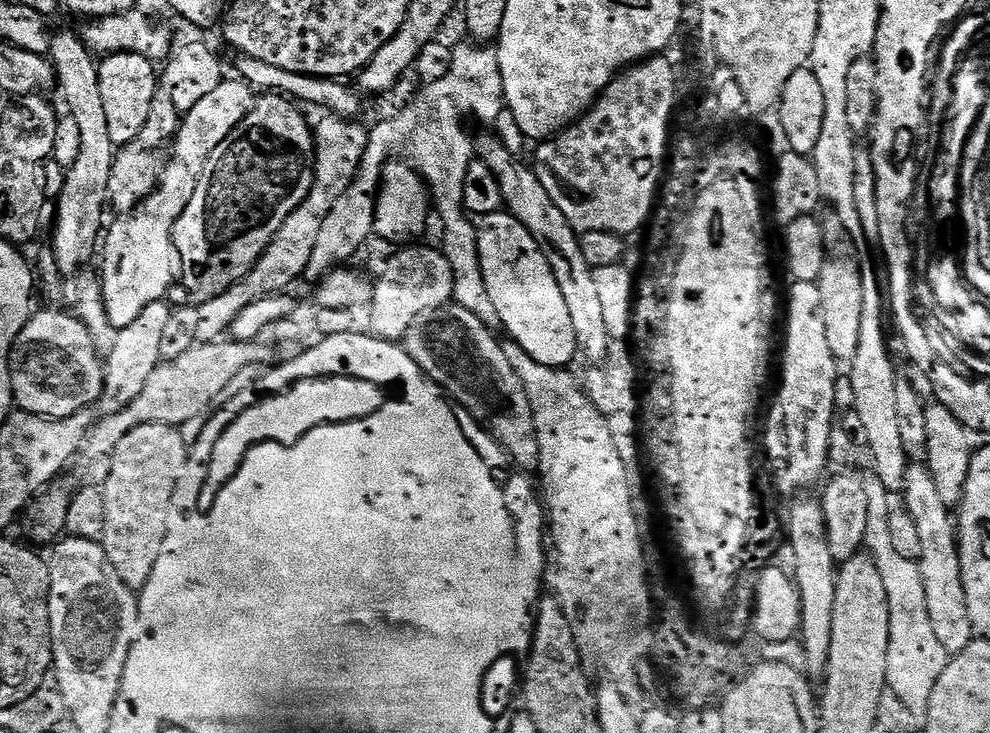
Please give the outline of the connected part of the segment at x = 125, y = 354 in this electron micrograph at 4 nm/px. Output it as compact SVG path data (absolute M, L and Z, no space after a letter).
M164 300L154 302L130 322L130 326L119 329L115 333L116 341L112 344L112 353L106 356L104 365L104 393L99 398L98 408L104 416L112 416L118 410L130 406L138 394L142 394L142 386L146 386L150 374L162 363L160 359L160 343L162 330L169 321L173 309L166 306Z

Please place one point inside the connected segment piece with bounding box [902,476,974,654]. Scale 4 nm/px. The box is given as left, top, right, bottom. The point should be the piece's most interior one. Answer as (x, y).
(939, 562)

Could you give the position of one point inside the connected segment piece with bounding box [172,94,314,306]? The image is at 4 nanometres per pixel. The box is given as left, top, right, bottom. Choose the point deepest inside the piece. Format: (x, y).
(253, 181)

